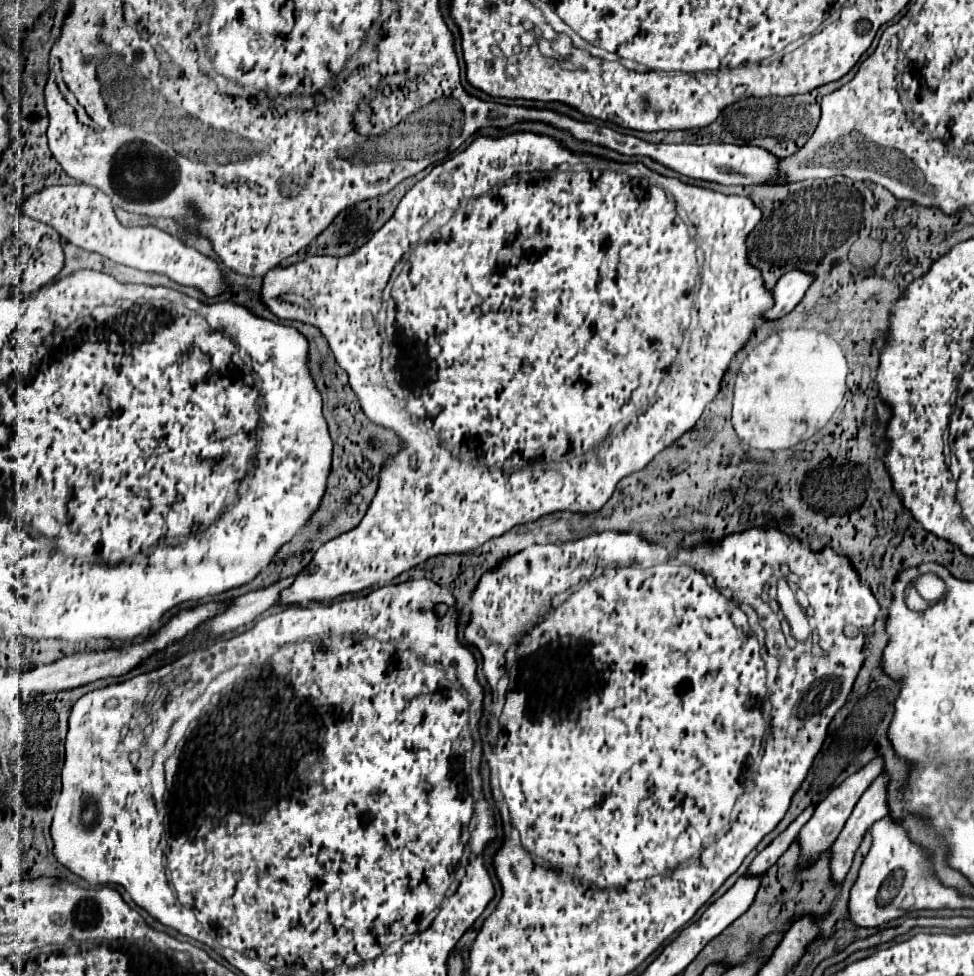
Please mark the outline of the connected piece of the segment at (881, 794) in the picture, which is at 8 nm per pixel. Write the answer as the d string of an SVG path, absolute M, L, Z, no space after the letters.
M880 774L872 782L872 786L862 794L860 802L856 804L856 808L854 808L852 816L848 818L844 830L840 832L838 840L834 842L832 856L828 862L834 886L844 882L844 878L852 866L854 854L856 854L860 842L864 840L866 832L872 828L874 822L878 822L880 818L886 816L886 812L888 812L886 784L888 784L888 778L884 774Z

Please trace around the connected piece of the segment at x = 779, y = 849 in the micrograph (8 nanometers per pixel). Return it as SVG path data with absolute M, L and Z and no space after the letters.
M812 806L812 810L804 810L804 814L800 814L800 818L796 818L796 822L792 822L792 826L788 826L788 830L784 830L770 846L766 846L754 860L752 860L752 864L750 864L750 868L748 868L748 876L762 876L768 868L772 868L774 864L776 864L776 860L788 850L788 846L794 842L794 838L796 838L796 834L800 832L800 828L810 820L810 816L812 816L812 812L814 812L814 806Z

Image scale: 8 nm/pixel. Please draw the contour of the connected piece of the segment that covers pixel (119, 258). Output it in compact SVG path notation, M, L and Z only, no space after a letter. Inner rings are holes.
M70 184L70 186L50 186L40 194L30 196L20 207L20 215L30 216L52 226L60 236L64 236L74 246L98 252L110 258L116 264L124 264L130 268L158 272L170 276L180 286L192 286L200 290L206 298L216 298L228 290L228 282L216 260L202 256L194 248L184 246L176 236L162 232L154 226L144 228L126 228L118 222L112 210L110 196L102 190L88 184Z

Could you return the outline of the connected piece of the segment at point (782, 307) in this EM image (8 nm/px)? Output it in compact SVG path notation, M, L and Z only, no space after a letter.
M792 270L790 274L784 274L772 290L774 306L770 310L766 310L762 314L762 318L778 320L778 318L786 316L802 300L802 296L810 284L812 284L812 278L808 278L808 274L800 274L800 270Z

